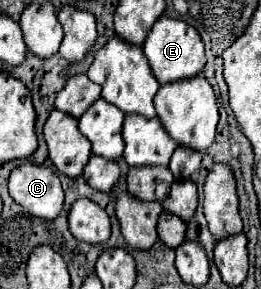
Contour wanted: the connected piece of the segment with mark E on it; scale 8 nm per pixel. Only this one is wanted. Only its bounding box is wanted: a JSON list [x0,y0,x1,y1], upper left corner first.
[144,16,206,86]

